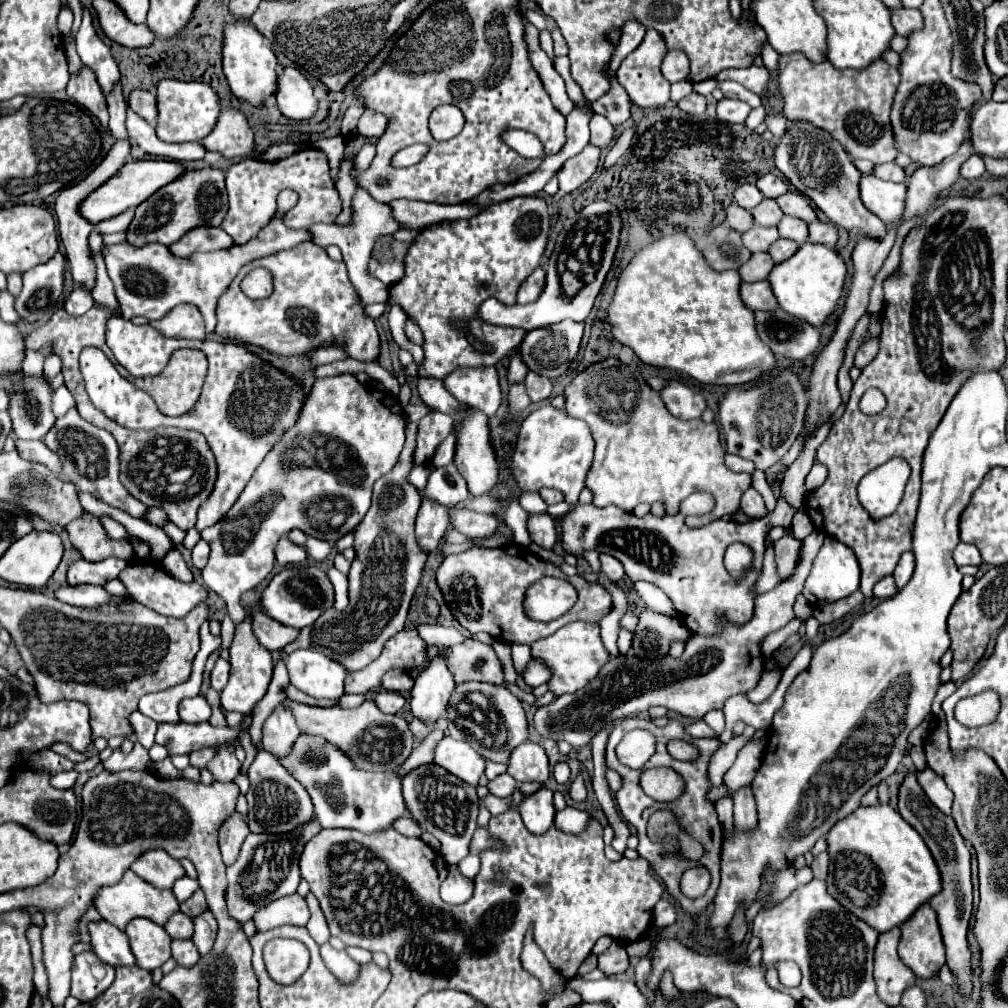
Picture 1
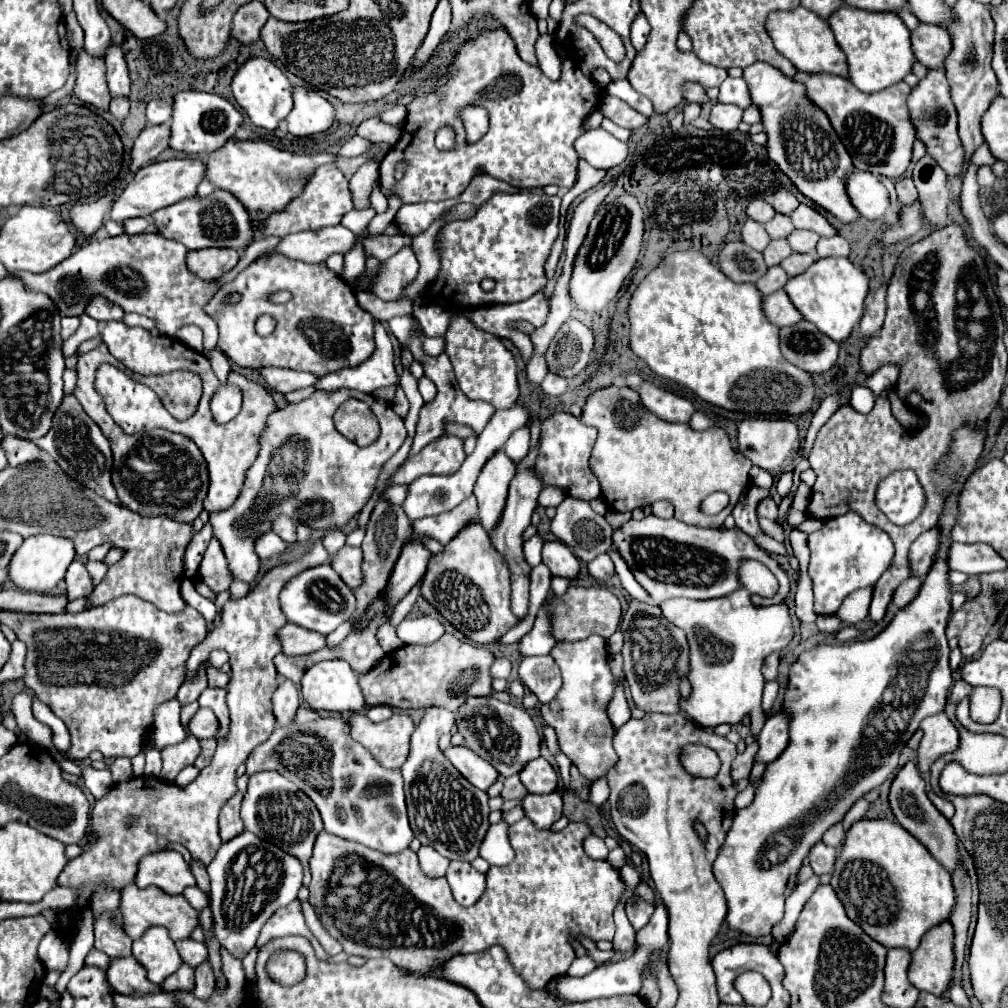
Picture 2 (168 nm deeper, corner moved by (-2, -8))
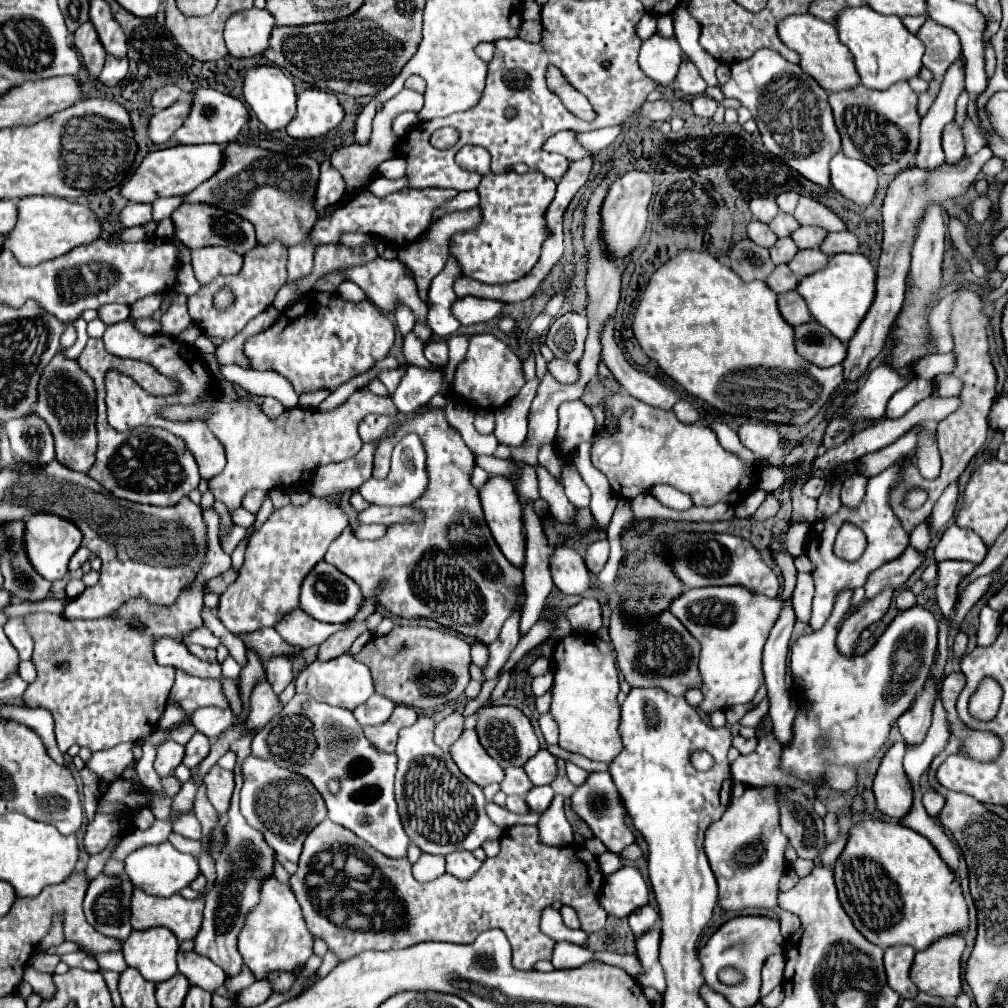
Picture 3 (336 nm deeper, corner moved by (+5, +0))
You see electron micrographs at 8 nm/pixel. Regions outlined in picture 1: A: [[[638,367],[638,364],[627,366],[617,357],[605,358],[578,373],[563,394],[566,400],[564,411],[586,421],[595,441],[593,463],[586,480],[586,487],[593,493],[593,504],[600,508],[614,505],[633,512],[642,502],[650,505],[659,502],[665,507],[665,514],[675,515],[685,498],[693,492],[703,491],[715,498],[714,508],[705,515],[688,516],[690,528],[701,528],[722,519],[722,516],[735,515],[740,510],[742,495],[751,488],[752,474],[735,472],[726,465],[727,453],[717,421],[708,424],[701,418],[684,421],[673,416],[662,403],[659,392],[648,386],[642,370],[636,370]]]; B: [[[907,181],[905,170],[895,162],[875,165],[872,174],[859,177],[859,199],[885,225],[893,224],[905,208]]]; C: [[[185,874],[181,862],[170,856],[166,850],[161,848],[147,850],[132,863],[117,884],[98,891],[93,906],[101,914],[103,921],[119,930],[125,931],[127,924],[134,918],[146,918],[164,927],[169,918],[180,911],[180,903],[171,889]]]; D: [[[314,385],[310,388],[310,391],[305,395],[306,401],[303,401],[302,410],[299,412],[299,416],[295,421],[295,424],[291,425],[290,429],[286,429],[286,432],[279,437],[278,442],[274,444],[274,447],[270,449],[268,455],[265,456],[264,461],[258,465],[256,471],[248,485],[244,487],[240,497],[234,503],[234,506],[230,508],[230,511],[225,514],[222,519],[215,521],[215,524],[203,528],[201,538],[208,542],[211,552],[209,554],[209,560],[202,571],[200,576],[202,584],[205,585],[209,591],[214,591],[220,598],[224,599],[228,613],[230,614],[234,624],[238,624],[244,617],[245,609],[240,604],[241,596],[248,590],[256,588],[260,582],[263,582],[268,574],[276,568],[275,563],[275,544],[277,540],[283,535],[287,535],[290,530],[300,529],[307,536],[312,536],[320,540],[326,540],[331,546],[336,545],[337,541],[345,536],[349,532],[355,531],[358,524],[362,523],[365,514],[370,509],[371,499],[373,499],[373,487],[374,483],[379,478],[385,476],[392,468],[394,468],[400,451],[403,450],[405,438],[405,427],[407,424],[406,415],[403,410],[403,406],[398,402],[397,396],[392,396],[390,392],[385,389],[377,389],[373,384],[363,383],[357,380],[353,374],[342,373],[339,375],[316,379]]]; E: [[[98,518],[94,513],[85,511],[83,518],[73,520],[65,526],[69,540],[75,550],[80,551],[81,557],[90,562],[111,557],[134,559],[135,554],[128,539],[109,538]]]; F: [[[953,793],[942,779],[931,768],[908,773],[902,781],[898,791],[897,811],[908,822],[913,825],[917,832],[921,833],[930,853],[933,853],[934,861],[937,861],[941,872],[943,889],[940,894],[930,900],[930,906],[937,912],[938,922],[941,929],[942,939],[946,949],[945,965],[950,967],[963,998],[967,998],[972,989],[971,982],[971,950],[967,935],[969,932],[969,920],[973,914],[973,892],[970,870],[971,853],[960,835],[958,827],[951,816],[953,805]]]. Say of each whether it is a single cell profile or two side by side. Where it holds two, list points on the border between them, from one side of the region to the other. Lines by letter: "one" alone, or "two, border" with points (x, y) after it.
A: one
B: two, border (872, 173), (885, 180), (905, 182)
C: two, border (130, 869), (154, 886), (170, 889)
D: one
E: one
F: two, border (917, 772), (917, 782), (925, 795), (944, 813), (950, 815)

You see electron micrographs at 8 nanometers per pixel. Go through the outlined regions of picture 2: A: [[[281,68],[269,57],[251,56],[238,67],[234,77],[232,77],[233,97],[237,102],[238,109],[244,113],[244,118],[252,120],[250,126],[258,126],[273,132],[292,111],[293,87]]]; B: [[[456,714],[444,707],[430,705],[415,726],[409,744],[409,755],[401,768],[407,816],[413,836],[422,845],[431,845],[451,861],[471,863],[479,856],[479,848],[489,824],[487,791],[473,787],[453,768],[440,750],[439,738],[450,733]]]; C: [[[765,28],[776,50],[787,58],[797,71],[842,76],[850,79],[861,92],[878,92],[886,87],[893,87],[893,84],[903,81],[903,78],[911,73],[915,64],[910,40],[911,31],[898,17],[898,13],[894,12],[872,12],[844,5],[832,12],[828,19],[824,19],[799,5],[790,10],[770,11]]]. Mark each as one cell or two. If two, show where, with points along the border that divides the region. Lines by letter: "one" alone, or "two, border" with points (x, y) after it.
A: one
B: one
C: two, border (827, 19), (826, 21), (835, 41), (845, 56), (847, 77)

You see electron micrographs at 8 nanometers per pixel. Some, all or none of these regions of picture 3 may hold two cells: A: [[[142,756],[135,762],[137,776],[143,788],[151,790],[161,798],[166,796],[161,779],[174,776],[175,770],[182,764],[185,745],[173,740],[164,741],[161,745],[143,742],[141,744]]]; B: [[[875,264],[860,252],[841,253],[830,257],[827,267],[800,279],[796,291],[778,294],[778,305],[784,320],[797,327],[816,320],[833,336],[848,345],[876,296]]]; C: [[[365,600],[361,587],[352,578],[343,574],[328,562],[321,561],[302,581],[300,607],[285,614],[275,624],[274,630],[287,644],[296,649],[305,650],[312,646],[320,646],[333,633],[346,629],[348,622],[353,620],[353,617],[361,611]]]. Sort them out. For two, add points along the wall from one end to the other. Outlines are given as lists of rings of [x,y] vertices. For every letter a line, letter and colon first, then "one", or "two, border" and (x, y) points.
A: two, border (156, 746), (153, 769), (161, 777)
B: two, border (796, 290), (805, 300), (814, 319)
C: two, border (300, 606), (302, 610), (315, 619), (346, 624)

